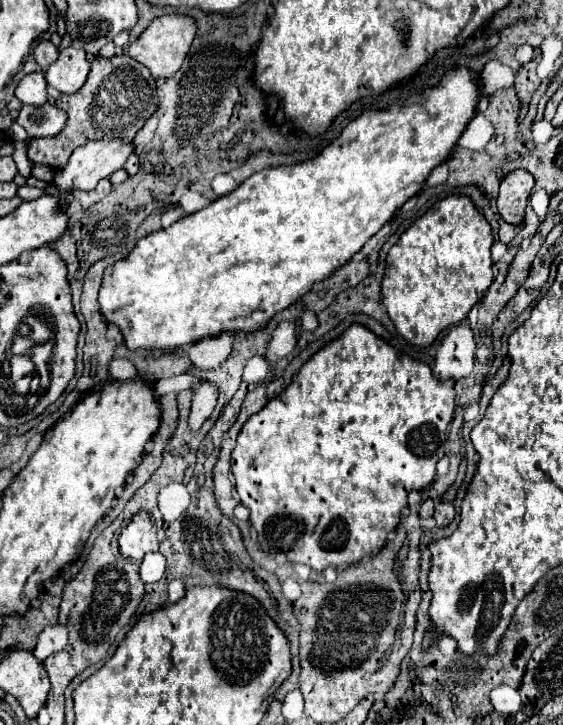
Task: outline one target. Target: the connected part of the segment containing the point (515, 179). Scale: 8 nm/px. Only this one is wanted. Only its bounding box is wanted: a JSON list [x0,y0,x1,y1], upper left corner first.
[498,170,534,224]

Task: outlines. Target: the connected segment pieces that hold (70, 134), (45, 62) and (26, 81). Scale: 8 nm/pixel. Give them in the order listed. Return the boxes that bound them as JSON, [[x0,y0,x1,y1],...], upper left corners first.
[[28,56,158,170],[34,42,58,70],[16,72,48,106]]

